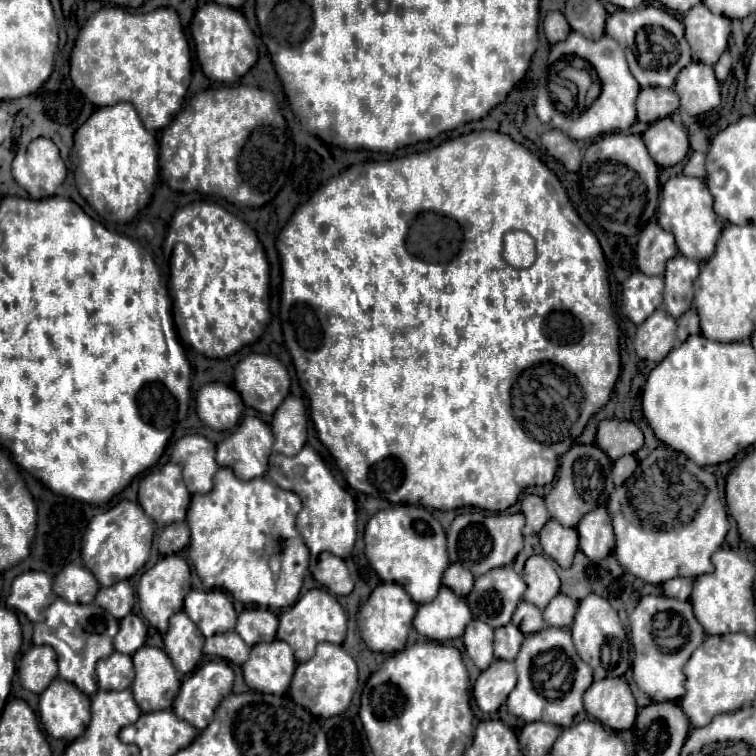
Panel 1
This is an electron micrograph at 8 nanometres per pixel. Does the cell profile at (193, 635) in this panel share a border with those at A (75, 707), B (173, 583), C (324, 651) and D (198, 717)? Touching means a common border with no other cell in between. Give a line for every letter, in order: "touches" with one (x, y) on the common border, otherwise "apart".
A: apart
B: touches (170, 619)
C: apart
D: touches (192, 671)

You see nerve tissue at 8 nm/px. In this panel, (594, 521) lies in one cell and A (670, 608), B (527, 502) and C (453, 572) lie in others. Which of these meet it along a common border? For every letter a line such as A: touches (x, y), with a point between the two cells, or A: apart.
A: apart
B: apart
C: apart

